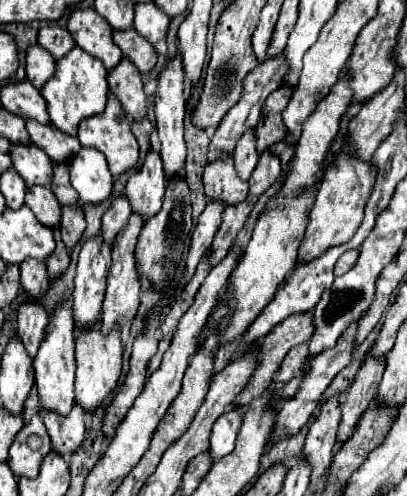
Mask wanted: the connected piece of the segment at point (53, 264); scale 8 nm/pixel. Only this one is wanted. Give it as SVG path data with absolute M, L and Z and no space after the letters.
M54 227L54 239L56 239L56 249L54 249L52 255L46 259L46 265L48 265L48 273L50 273L50 277L60 275L60 273L68 267L68 263L70 263L68 249L66 249L66 245L64 245L62 239L60 239L60 227Z

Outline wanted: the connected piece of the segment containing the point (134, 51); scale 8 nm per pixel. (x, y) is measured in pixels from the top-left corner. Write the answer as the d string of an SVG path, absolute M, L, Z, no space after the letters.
M136 29L128 31L114 31L114 43L122 49L122 53L140 69L140 73L148 73L156 65L156 51L154 47L138 35Z

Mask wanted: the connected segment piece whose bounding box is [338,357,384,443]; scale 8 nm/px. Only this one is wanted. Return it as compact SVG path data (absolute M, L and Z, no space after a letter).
M366 357L354 383L346 391L346 403L342 407L342 421L338 429L338 441L344 443L356 429L360 415L374 403L376 387L380 383L380 375L384 373L384 361L376 357Z

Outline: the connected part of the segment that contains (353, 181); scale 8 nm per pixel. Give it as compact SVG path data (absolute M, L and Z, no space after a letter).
M340 153L334 163L336 167L328 167L328 171L322 175L318 183L318 195L310 209L308 227L298 247L298 263L310 263L318 259L326 249L346 243L362 223L364 205L374 185L374 169L368 161L358 161L348 153Z

